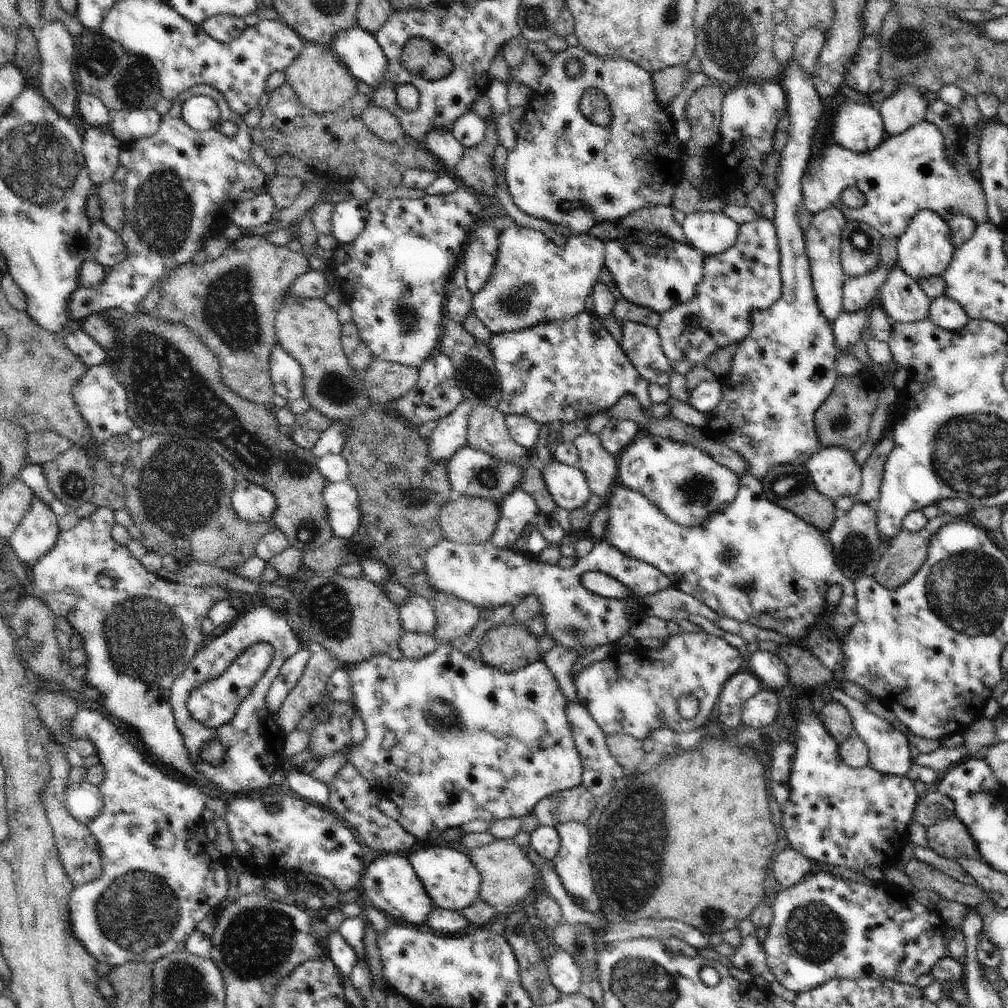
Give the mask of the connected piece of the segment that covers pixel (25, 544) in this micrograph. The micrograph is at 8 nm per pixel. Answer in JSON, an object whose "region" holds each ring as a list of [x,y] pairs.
{"region":[[[32,496],[30,512],[20,520],[18,528],[10,536],[9,543],[22,565],[31,569],[54,546],[60,534],[59,517],[38,496]]]}

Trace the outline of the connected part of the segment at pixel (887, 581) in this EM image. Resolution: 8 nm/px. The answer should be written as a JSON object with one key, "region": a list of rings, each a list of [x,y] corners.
{"region":[[[928,529],[920,532],[900,530],[878,564],[873,576],[876,582],[888,590],[904,586],[926,562],[930,537]]]}

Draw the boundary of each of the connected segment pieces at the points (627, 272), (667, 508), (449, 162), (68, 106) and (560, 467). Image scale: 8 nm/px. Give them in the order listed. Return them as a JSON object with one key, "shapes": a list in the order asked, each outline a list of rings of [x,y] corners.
{"shapes":[[[[638,231],[624,235],[620,238],[605,243],[604,260],[605,266],[612,273],[616,288],[626,300],[644,306],[662,315],[670,308],[676,308],[696,294],[696,286],[702,282],[703,260],[705,254],[690,244],[674,240],[672,236],[662,233],[647,233]]],[[[657,436],[632,441],[618,455],[617,464],[619,484],[644,494],[680,527],[702,526],[714,512],[722,512],[724,507],[732,504],[740,488],[741,477],[718,464],[700,448]]],[[[444,128],[430,130],[426,136],[427,149],[432,152],[446,171],[455,169],[464,154],[465,148],[454,138],[454,135]]],[[[60,20],[45,22],[41,29],[37,30],[38,48],[40,52],[40,92],[42,96],[66,118],[70,118],[76,106],[77,96],[74,87],[74,74],[72,73],[72,63],[74,61],[74,38],[68,32]]],[[[553,455],[548,463],[539,465],[542,478],[558,507],[568,512],[584,510],[584,506],[592,496],[584,473],[576,466],[562,464]]]]}

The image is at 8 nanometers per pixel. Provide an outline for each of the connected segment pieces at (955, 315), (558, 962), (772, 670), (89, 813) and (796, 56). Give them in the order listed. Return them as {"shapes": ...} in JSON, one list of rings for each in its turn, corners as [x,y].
{"shapes":[[[[946,295],[932,299],[929,318],[936,326],[946,330],[960,330],[970,320],[964,308]]],[[[558,948],[546,961],[550,980],[560,993],[574,994],[580,990],[584,981],[581,968],[568,952]]],[[[768,647],[758,648],[757,651],[746,655],[745,659],[748,661],[748,668],[760,679],[764,688],[777,691],[790,682],[786,664]]],[[[84,780],[81,783],[69,785],[65,800],[68,812],[76,819],[87,825],[102,810],[102,793],[99,786]]],[[[808,28],[802,36],[796,39],[793,51],[792,60],[808,74],[813,74],[818,54],[824,46],[825,36],[820,28]]]]}

